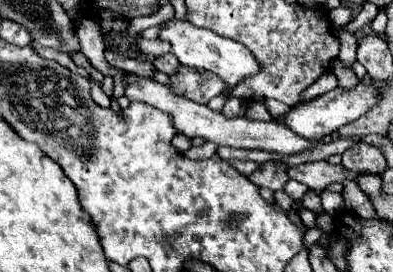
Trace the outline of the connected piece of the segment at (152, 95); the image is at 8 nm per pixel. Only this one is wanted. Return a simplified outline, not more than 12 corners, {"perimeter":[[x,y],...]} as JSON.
{"perimeter":[[127,75],[125,95],[169,113],[177,131],[235,149],[317,147],[279,119],[231,117]]}

